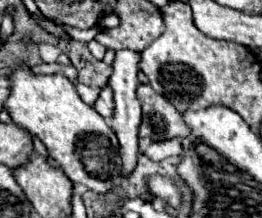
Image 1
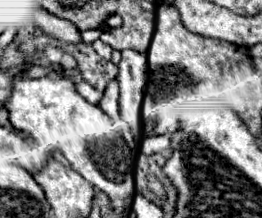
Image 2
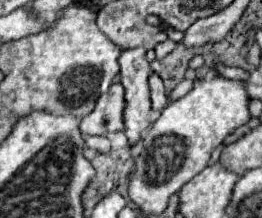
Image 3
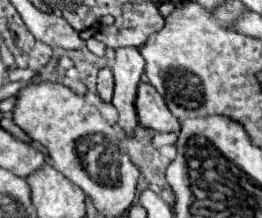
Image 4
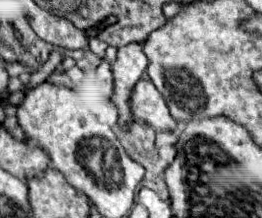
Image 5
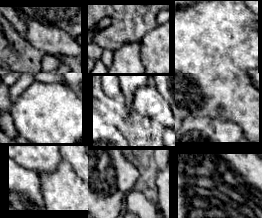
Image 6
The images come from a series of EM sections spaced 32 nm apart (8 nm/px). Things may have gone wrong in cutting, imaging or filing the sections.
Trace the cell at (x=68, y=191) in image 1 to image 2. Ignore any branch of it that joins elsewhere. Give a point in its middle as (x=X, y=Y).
(x=71, y=197)

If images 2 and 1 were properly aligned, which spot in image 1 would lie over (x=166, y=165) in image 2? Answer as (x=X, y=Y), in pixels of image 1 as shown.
(x=174, y=167)

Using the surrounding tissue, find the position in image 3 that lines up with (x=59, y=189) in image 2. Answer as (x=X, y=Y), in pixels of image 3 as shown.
(x=217, y=189)

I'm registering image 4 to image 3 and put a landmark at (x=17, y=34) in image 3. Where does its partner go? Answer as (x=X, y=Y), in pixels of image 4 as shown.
(x=245, y=33)

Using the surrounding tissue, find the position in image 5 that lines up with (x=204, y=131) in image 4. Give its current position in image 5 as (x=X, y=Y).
(x=206, y=131)

